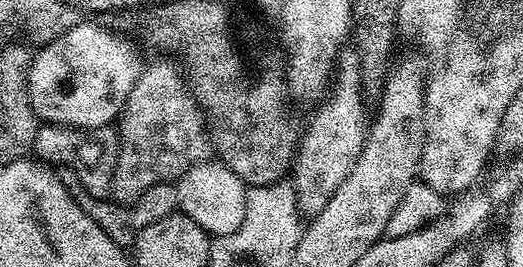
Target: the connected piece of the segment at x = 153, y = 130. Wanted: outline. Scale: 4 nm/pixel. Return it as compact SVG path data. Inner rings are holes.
M158 59L162 60L143 67L136 86L132 86L132 94L128 94L124 102L122 115L116 121L118 157L110 187L110 196L116 204L134 204L142 197L144 190L152 190L152 186L157 184L177 182L190 167L205 161L212 152L208 121L189 89L186 76L166 61L169 59Z

